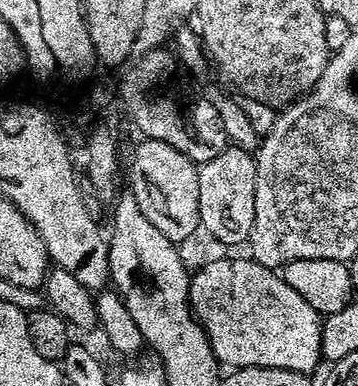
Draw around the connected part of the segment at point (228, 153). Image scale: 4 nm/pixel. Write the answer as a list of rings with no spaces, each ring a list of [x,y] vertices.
[[[225,146],[220,153],[198,168],[198,210],[200,228],[208,231],[216,240],[224,244],[240,244],[249,239],[254,226],[254,186],[256,185],[256,158],[245,148]]]

